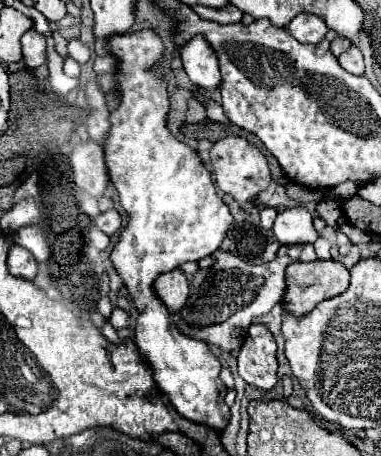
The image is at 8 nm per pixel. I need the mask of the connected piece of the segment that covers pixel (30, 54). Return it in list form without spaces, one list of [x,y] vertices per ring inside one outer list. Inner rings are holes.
[[[29,29],[21,39],[21,47],[23,47],[25,65],[29,69],[37,69],[39,65],[45,63],[45,59],[47,59],[47,41],[39,31]]]

